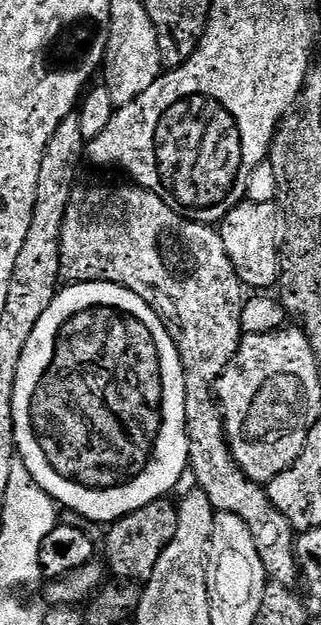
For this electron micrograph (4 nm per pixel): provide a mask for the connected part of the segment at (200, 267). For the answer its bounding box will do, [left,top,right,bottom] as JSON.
[60,183,301,585]

